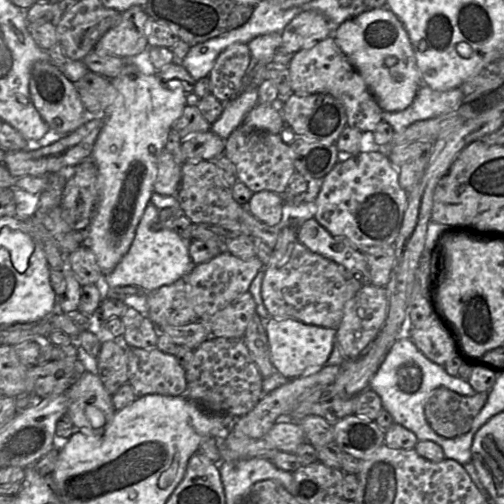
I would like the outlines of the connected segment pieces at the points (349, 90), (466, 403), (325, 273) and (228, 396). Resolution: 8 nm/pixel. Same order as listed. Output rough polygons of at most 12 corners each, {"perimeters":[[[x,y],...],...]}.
{"perimeters":[[[333,34],[293,55],[297,95],[329,94],[347,125],[374,132],[382,109]],[[431,392],[425,417],[440,436],[467,433],[489,392]],[[281,228],[264,267],[271,317],[339,326],[368,283]],[[209,337],[186,368],[186,397],[237,419],[264,395],[242,339]]]}

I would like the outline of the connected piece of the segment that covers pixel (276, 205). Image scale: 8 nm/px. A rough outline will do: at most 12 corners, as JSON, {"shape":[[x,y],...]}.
{"shape":[[263,190],[247,209],[268,226],[282,224],[284,195]]}

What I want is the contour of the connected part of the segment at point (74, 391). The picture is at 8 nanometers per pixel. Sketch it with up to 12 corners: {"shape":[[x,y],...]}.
{"shape":[[85,372],[66,392],[67,414],[102,433],[116,412],[99,376]]}

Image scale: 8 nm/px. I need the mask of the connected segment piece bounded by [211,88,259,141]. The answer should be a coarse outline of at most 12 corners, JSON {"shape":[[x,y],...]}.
{"shape":[[258,88],[224,104],[211,131],[223,140],[258,104]]}

